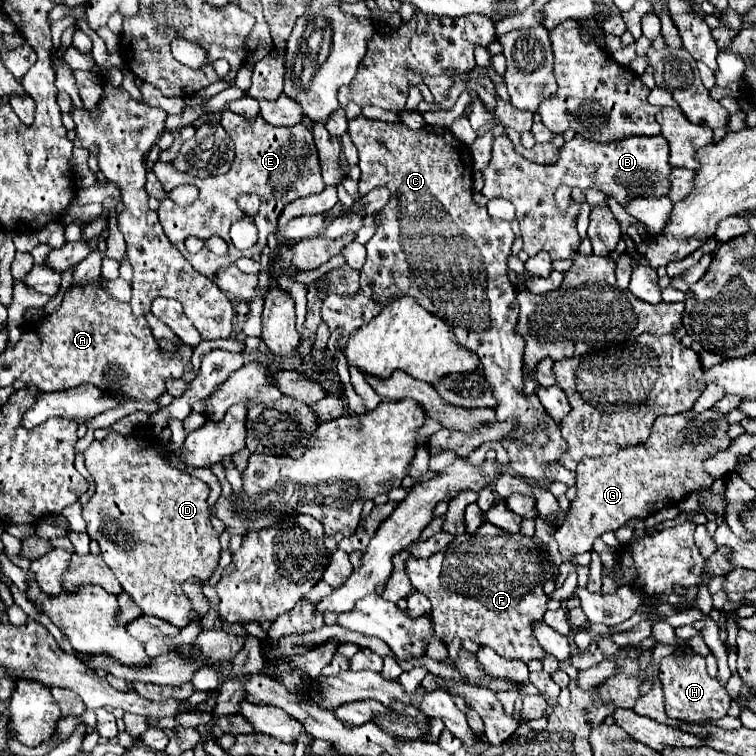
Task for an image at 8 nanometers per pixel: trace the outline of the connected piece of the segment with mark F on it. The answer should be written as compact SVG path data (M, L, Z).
M484 522L472 534L458 534L444 552L426 560L408 558L404 566L414 590L430 600L434 632L444 646L458 638L490 646L506 660L542 658L544 650L532 634L532 622L542 620L546 612L548 596L542 584L554 578L554 568L534 540Z

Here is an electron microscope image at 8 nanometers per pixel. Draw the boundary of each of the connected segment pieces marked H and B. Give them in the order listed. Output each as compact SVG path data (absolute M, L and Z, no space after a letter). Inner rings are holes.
M698 654L684 655L680 661L674 660L672 655L662 658L660 682L664 690L666 714L682 722L700 724L704 720L720 720L727 715L732 702L725 687L706 672L705 658Z
M506 134L494 136L492 158L482 172L486 198L506 198L516 208L516 220L520 224L520 234L524 240L524 252L528 256L546 250L552 260L570 258L578 252L580 236L576 232L576 218L580 204L574 204L574 214L568 218L554 218L554 190L560 184L576 186L582 192L594 188L612 196L620 206L628 206L634 198L662 198L670 192L672 164L668 160L668 142L662 136L632 136L628 140L618 140L616 144L596 144L594 140L584 140L584 136L574 136L568 140L558 154L556 164L536 164L518 154Z

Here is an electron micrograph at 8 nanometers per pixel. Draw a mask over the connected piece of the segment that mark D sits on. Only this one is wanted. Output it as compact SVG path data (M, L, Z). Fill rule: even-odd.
M148 424L136 428L132 434L110 432L104 440L94 440L86 450L86 470L94 478L96 490L88 504L82 508L86 518L86 532L92 540L98 542L104 562L116 574L122 588L132 596L132 600L142 608L146 616L162 618L178 628L184 628L192 622L192 602L182 592L184 578L196 576L200 584L212 576L220 560L220 540L210 524L210 506L208 496L212 488L172 466L166 454L156 452L150 444Z

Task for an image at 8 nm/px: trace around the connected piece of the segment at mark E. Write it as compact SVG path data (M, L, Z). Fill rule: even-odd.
M222 112L220 124L224 126L224 130L234 140L234 146L236 146L236 158L232 162L232 168L226 174L222 174L214 180L212 180L212 176L206 180L200 180L196 176L190 176L190 174L184 174L180 170L172 168L172 162L160 162L158 160L154 164L154 174L166 192L172 192L176 186L182 186L182 184L192 184L200 192L198 198L186 208L180 208L170 198L164 198L160 202L158 216L160 216L160 222L162 222L162 228L168 236L168 240L182 252L182 256L200 274L204 274L208 278L214 278L214 274L220 268L234 264L240 256L260 254L262 248L266 246L268 234L276 232L278 218L280 218L280 212L284 210L284 206L296 198L320 194L326 188L326 184L322 180L322 172L320 172L320 158L316 152L314 136L304 124L284 128L284 126L268 124L262 116L256 116L256 120L244 120L244 116L224 114L224 112ZM240 192L254 192L260 196L260 214L254 218L254 224L258 228L258 242L248 250L238 250L230 242L230 236L228 236L232 222L246 218L246 214L236 204L236 196ZM188 236L196 236L202 240L208 240L210 236L220 236L228 244L228 254L216 256L208 246L204 246L196 254L190 254L184 246L184 240Z

